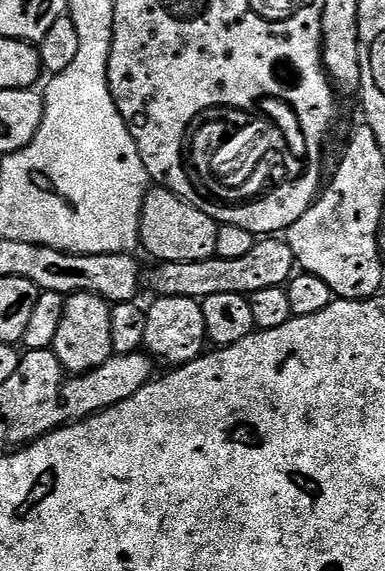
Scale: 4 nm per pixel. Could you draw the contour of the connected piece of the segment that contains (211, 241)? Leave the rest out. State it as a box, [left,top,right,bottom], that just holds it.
[140,185,218,263]

